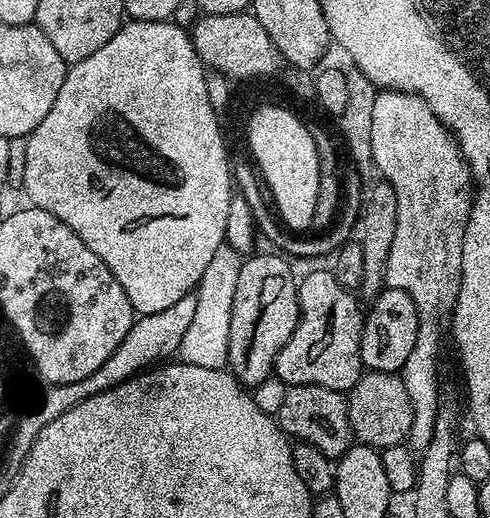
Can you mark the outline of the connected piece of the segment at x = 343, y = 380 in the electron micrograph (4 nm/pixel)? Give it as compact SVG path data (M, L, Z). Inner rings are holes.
M314 271L300 280L298 286L299 322L289 343L277 355L274 376L286 386L320 385L350 391L365 372L361 359L365 313L362 308L359 310L360 298L352 290L341 287L334 273L325 271Z

